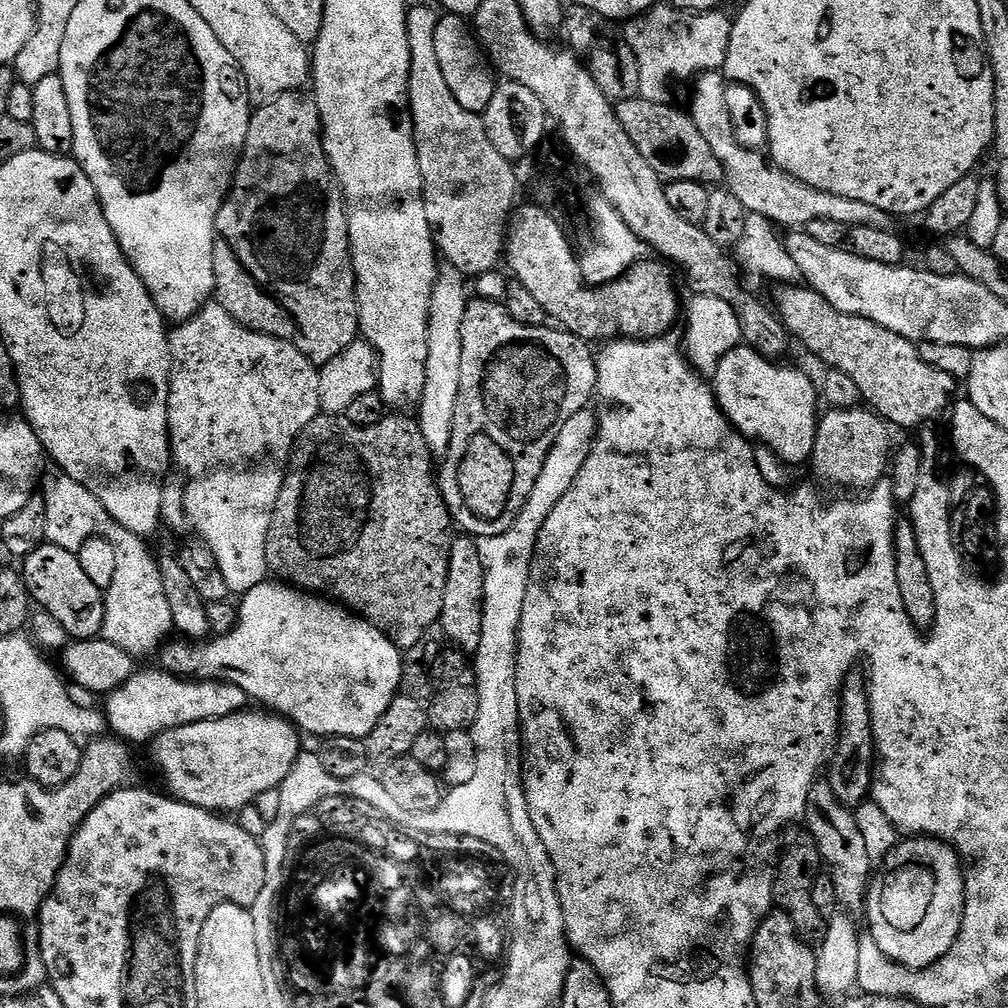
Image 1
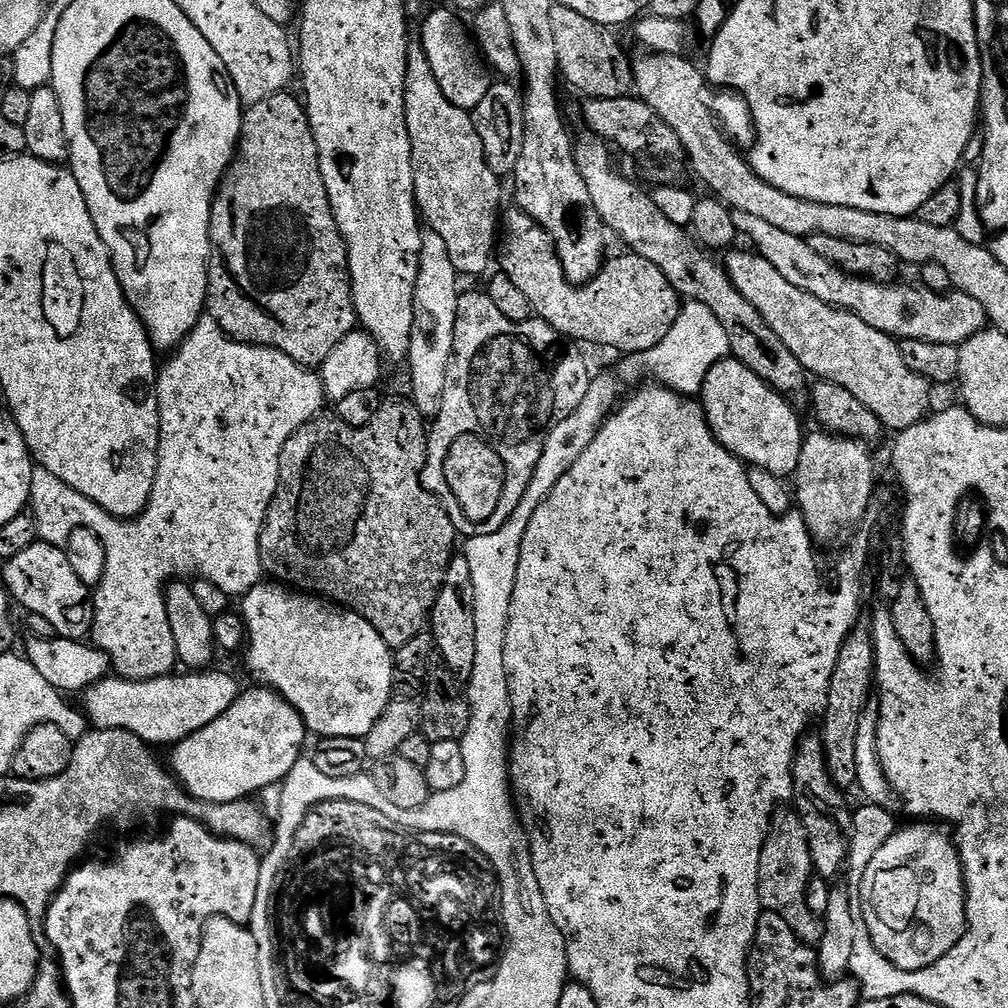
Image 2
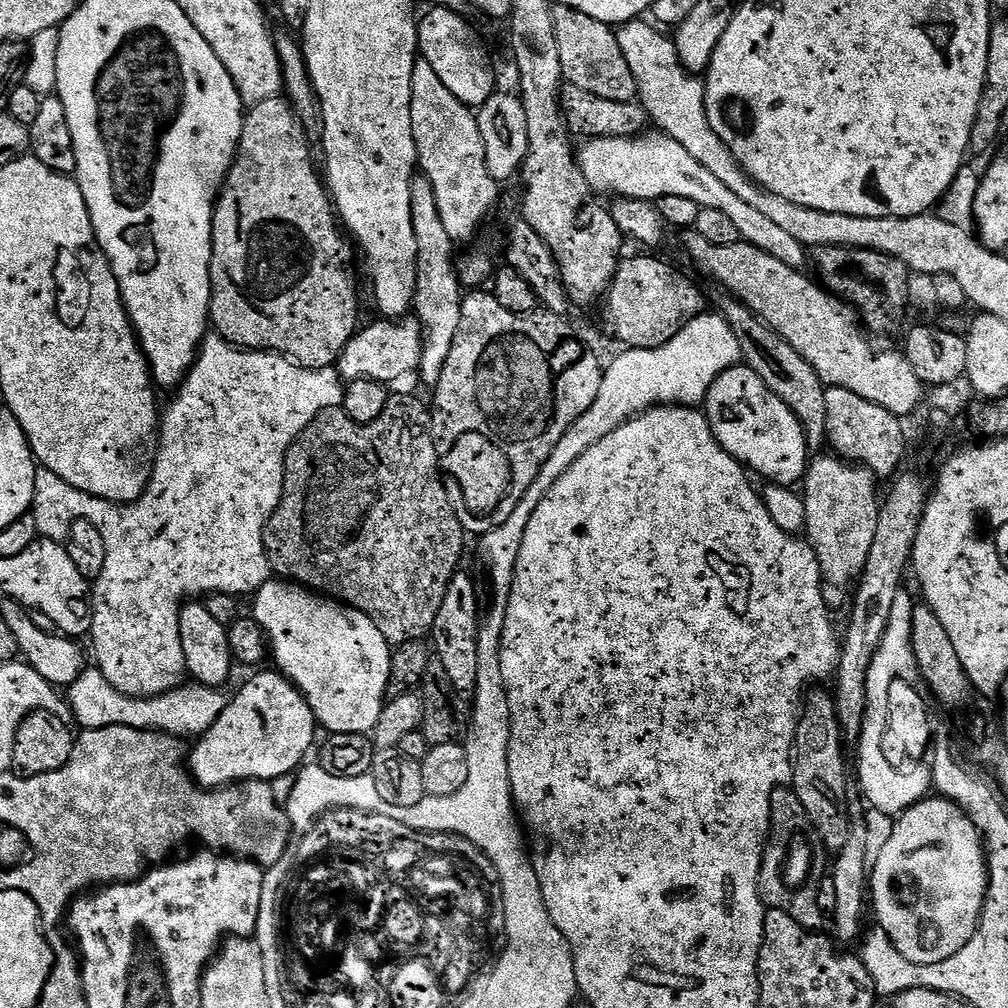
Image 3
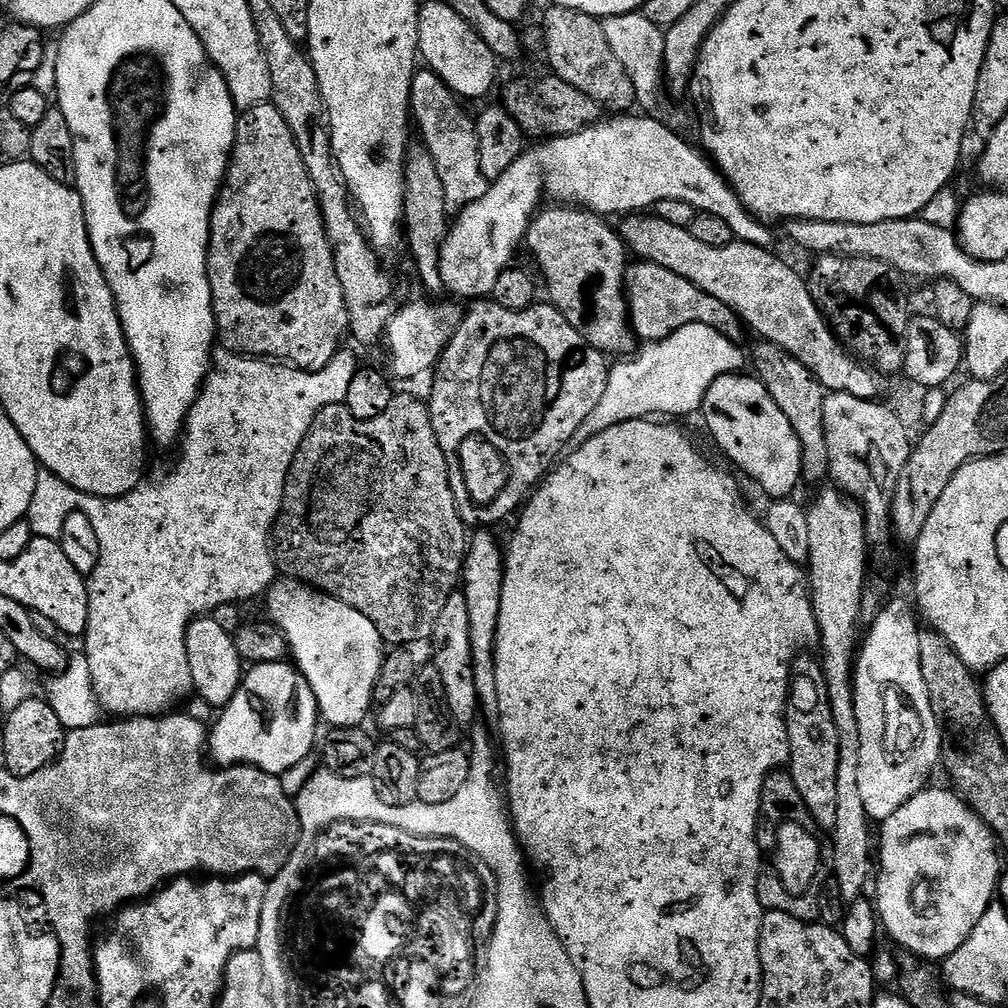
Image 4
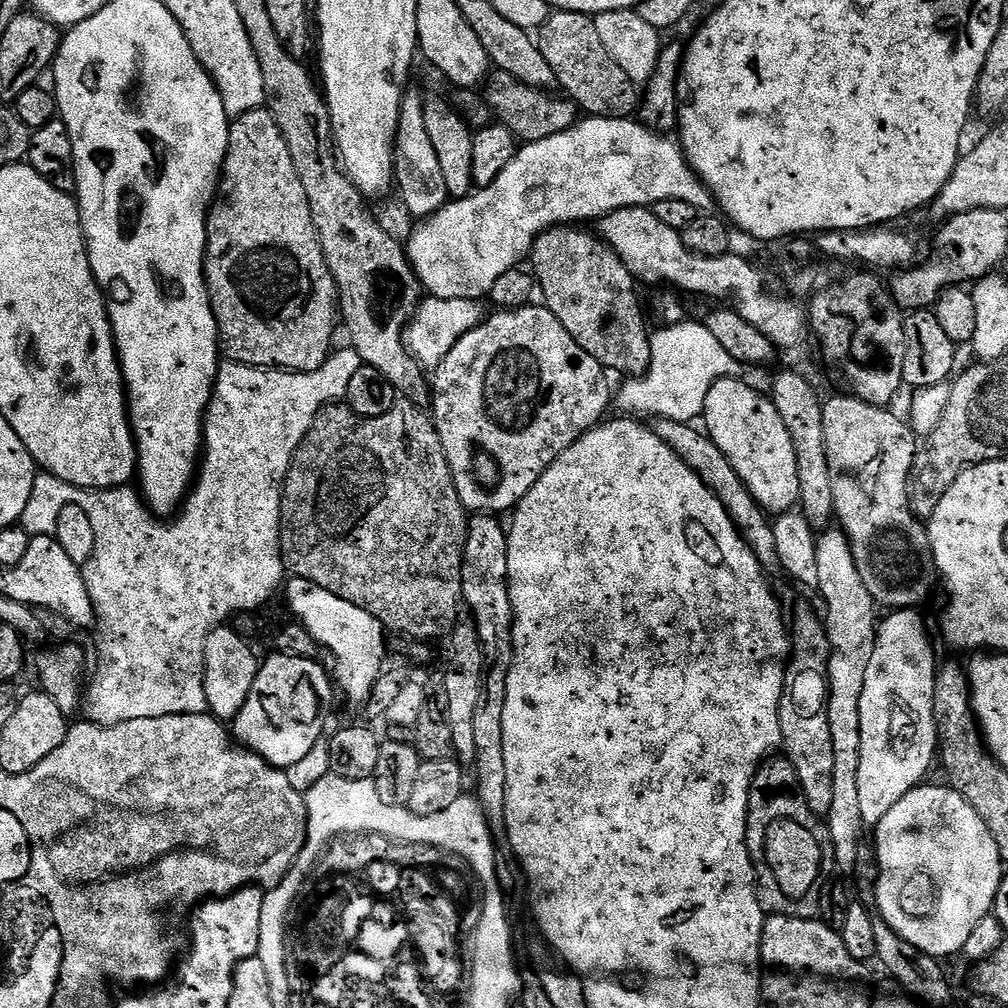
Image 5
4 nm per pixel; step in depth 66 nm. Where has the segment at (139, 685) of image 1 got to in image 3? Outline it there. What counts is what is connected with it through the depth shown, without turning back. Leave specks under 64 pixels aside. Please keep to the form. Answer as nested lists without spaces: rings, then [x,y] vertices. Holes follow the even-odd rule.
[[[88,666],[78,679],[68,686],[66,699],[75,723],[78,722],[79,727],[85,731],[122,725],[130,726],[132,729],[150,729],[186,738],[188,734],[194,734],[193,736],[205,734],[217,721],[228,701],[227,695],[224,696],[222,693],[220,688],[188,682],[162,695],[128,696],[114,690],[99,668]]]

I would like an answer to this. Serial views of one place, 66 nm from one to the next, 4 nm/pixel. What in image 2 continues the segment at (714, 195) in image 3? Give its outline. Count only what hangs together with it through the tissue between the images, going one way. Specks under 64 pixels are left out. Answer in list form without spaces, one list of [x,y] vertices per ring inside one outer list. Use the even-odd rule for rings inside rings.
[[[736,212],[736,227],[741,233],[744,232],[753,240],[755,251],[770,262],[782,274],[788,282],[798,286],[800,290],[806,290],[808,294],[814,294],[814,298],[822,298],[835,308],[845,308],[847,312],[852,312],[855,316],[860,316],[862,322],[874,326],[874,330],[882,330],[887,336],[895,336],[897,341],[915,342],[942,342],[943,344],[954,344],[963,346],[968,340],[974,339],[980,332],[989,327],[990,319],[988,311],[978,302],[978,298],[970,298],[970,294],[959,290],[951,290],[944,293],[933,292],[927,286],[920,288],[907,288],[901,282],[890,284],[880,284],[876,280],[865,280],[863,276],[852,276],[848,272],[843,272],[837,264],[831,264],[818,250],[814,250],[811,239],[799,236],[798,234],[789,234],[787,230],[778,230],[778,226],[770,226],[770,222],[765,222],[762,218],[756,218],[754,214],[745,212]]]

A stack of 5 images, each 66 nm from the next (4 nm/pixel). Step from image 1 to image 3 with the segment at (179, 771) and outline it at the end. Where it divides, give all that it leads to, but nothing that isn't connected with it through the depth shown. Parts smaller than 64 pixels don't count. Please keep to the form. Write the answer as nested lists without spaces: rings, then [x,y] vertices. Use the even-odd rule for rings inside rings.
[[[264,670],[257,671],[257,676],[250,677],[249,680],[237,690],[236,697],[233,698],[232,696],[231,699],[227,701],[225,709],[222,710],[221,716],[218,717],[217,721],[214,722],[212,726],[210,726],[208,732],[201,735],[199,739],[195,741],[197,742],[196,749],[193,747],[190,752],[190,771],[192,779],[195,780],[200,787],[210,789],[222,788],[233,782],[239,782],[241,780],[266,780],[269,782],[276,782],[276,779],[278,779],[279,776],[284,776],[287,772],[289,772],[289,774],[295,773],[297,769],[305,763],[306,757],[304,757],[304,755],[311,750],[312,743],[314,743],[313,748],[317,743],[316,732],[318,733],[318,725],[316,722],[316,715],[314,715],[314,713],[310,710],[310,706],[306,702],[306,698],[292,685],[292,681],[287,680],[286,677],[280,675],[279,671],[262,671]]]

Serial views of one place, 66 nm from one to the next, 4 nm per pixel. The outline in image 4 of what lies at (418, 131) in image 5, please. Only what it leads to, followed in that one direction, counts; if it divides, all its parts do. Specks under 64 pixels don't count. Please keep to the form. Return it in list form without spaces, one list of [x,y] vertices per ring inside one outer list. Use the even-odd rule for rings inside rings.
[[[416,142],[408,149],[404,161],[404,222],[406,248],[412,251],[416,272],[420,280],[432,292],[445,291],[440,273],[440,244],[450,227],[450,209],[446,202],[446,190],[442,190],[442,178],[438,178],[438,166],[423,146]]]

